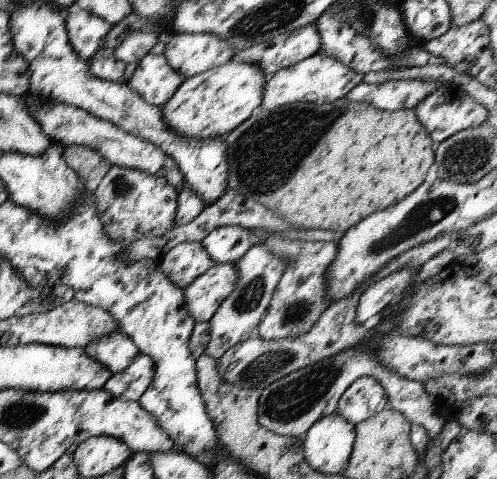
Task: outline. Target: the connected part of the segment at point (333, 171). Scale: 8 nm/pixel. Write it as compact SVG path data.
M344 98L323 105L298 102L272 110L260 107L254 109L254 113L252 113L252 116L247 121L238 125L236 129L224 138L226 139L226 160L228 161L228 188L238 191L244 197L254 199L254 201L266 205L272 211L276 211L278 215L284 217L284 220L291 223L294 228L303 228L305 230L323 229L346 232L348 229L352 229L354 225L358 225L366 217L389 209L391 206L402 201L402 199L410 196L410 193L413 193L425 182L428 170L435 163L435 146L426 129L420 124L414 109L398 111L380 110L370 103L354 103L346 101Z

